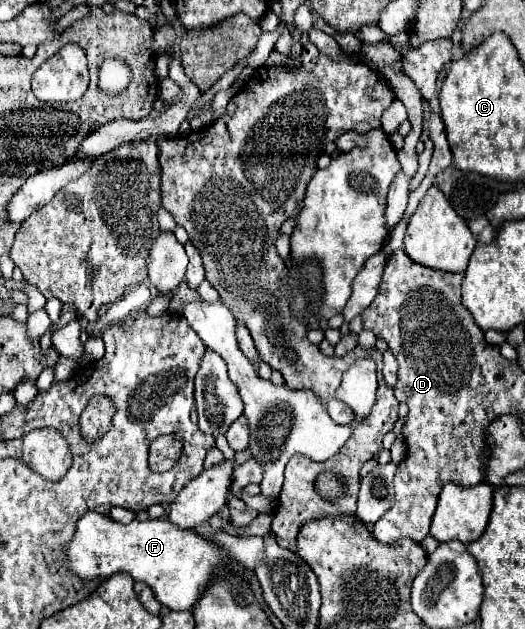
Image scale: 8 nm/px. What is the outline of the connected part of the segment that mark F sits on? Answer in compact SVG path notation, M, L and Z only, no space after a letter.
M87 512L79 518L71 542L63 548L63 566L81 580L109 578L117 572L127 572L135 582L145 582L155 598L171 610L191 610L219 566L233 568L247 578L241 566L193 530L181 530L169 524L169 520L133 520L123 526L97 512Z

